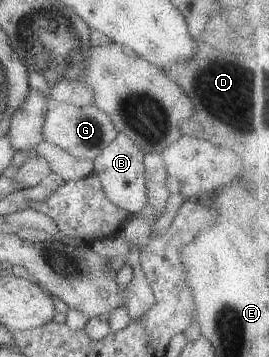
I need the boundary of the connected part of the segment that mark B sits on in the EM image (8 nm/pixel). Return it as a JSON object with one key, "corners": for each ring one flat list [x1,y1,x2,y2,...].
{"corners":[[117,133,114,140,94,158,93,173,98,176,106,198,114,206,137,213,146,206,147,194,144,180,143,152,124,134]]}

